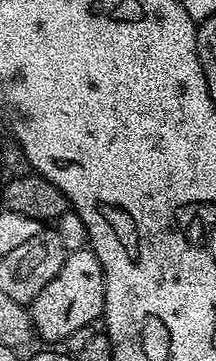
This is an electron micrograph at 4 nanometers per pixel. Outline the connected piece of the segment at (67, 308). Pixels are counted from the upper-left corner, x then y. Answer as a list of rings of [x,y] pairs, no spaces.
[[[91,248],[71,251],[58,276],[30,303],[30,313],[35,333],[48,344],[63,343],[78,328],[99,323],[104,317],[104,269],[96,253]]]

